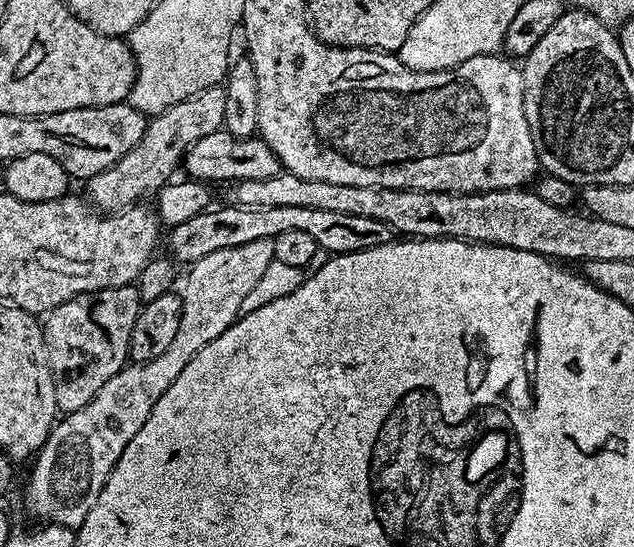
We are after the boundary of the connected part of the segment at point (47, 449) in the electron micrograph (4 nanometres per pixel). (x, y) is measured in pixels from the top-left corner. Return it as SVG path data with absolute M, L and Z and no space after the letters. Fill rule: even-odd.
M273 239L251 240L251 244L235 244L235 248L219 248L211 252L211 256L203 256L197 262L188 267L189 275L185 278L185 287L179 290L181 295L181 319L179 320L179 332L171 339L170 346L155 356L155 360L146 362L133 362L127 364L83 408L75 412L64 415L54 425L53 430L45 439L45 443L39 447L35 461L32 463L33 475L29 478L29 487L25 490L25 506L38 519L41 524L52 524L54 526L68 526L76 528L87 520L87 512L91 512L95 500L99 500L99 492L103 492L103 484L107 484L107 476L111 476L111 468L123 456L123 448L131 440L135 440L135 432L147 424L147 416L151 416L151 408L155 408L155 400L175 384L179 372L215 340L215 336L223 336L227 328L233 322L236 322L240 315L240 305L251 288L262 279L263 272L267 266L275 259L275 248Z

